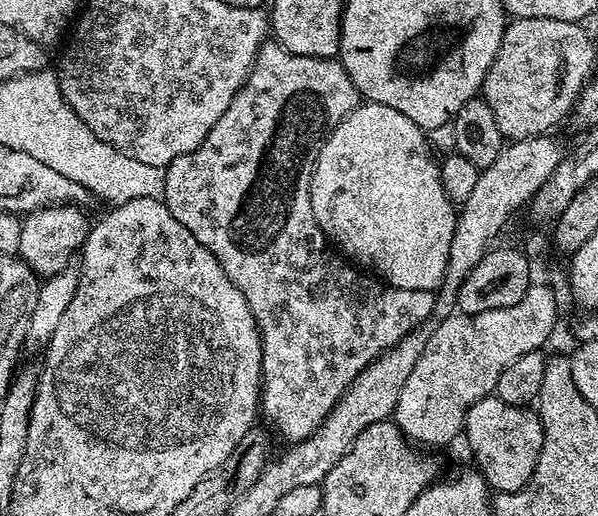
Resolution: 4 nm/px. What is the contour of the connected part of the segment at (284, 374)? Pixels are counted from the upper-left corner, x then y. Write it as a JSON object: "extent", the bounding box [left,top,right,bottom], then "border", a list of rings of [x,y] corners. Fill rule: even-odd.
{"extent":[164,40,435,444],"border":[[[266,40],[259,48],[253,61],[253,67],[245,78],[245,85],[231,100],[227,112],[219,116],[215,128],[207,132],[203,144],[195,148],[195,152],[179,156],[171,160],[171,164],[164,167],[165,172],[165,207],[219,260],[223,272],[227,272],[229,279],[243,292],[251,312],[257,321],[257,330],[261,333],[261,401],[260,413],[270,422],[268,425],[285,444],[307,440],[323,424],[325,417],[333,411],[335,404],[347,392],[349,385],[373,363],[380,354],[391,349],[399,340],[403,340],[411,331],[426,325],[428,318],[434,317],[433,303],[435,294],[432,290],[404,290],[386,284],[374,277],[372,273],[361,268],[355,270],[337,270],[337,262],[333,259],[330,243],[324,234],[317,229],[317,221],[311,208],[311,180],[321,145],[328,138],[330,132],[336,128],[359,105],[359,93],[351,76],[345,71],[337,58],[316,58],[315,56],[299,56],[292,54],[276,40]]]}

